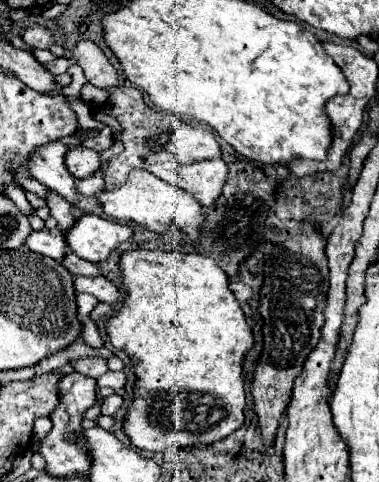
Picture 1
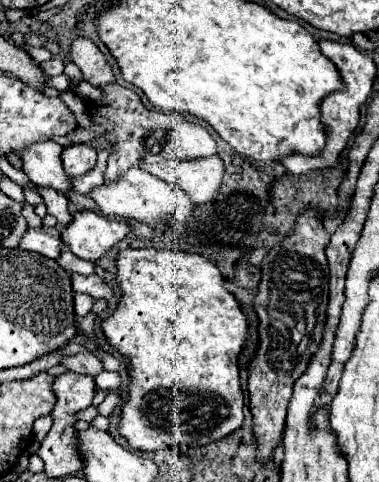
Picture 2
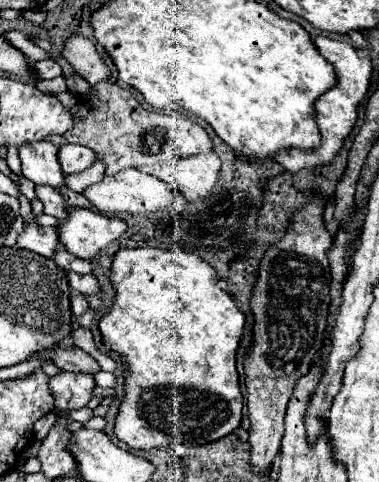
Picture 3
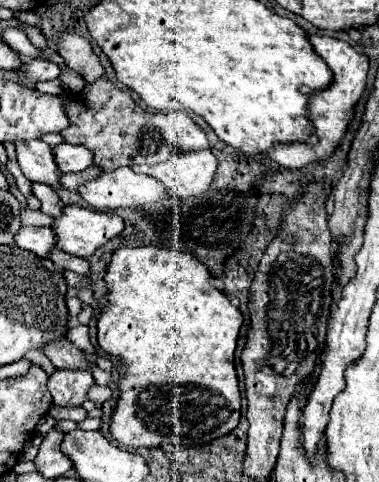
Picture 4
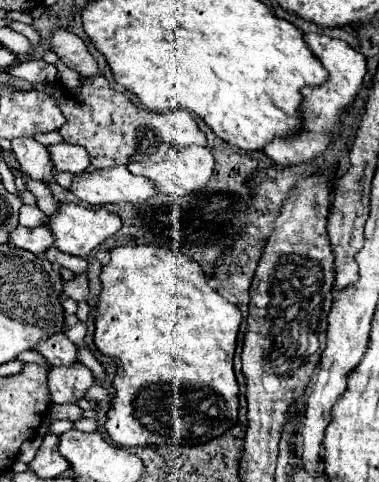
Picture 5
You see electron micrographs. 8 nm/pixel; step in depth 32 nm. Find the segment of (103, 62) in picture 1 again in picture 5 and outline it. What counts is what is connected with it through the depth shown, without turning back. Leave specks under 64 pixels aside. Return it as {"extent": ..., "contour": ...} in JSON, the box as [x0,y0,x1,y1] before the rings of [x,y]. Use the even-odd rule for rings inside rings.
{"extent":[50,28,98,76],"contour":[[[56,28],[50,34],[50,48],[52,52],[72,70],[76,70],[80,76],[96,76],[98,74],[98,64],[96,60],[88,54],[86,44],[82,38],[76,34]]]}

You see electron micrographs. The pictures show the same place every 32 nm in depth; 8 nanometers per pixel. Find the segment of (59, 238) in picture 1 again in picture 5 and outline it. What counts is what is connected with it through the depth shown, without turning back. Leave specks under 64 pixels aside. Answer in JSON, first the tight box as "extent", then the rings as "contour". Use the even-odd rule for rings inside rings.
{"extent":[10,226,54,254],"contour":[[[18,226],[10,232],[10,242],[14,242],[16,248],[28,250],[32,254],[44,254],[44,248],[50,248],[54,238],[46,226],[38,226],[38,228]]]}

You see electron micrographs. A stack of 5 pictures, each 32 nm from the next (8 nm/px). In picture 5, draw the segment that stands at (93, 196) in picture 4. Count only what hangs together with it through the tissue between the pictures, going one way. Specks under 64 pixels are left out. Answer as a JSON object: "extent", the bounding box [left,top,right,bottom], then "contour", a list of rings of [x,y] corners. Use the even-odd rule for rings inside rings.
{"extent":[70,166,156,206],"contour":[[[126,166],[114,168],[98,168],[98,170],[84,170],[76,174],[70,192],[80,200],[98,206],[108,202],[138,202],[150,200],[156,196],[156,188],[152,188],[150,180],[142,176],[132,176]]]}

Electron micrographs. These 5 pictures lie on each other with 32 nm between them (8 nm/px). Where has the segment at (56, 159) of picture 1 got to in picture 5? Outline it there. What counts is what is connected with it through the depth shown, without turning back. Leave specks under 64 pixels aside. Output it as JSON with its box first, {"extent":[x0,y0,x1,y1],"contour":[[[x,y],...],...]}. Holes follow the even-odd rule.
{"extent":[12,138,54,182],"contour":[[[14,138],[12,140],[12,152],[16,160],[20,162],[22,170],[34,178],[44,182],[54,182],[52,178],[52,162],[48,160],[48,150],[44,144],[36,142],[34,138]]]}

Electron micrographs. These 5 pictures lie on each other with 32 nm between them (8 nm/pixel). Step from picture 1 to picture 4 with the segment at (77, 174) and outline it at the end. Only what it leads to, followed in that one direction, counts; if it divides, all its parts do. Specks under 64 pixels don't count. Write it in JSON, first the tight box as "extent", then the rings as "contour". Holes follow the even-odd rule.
{"extent":[52,142,92,172],"contour":[[[68,142],[52,148],[54,160],[60,172],[82,172],[92,166],[92,152],[84,146],[70,146]]]}

